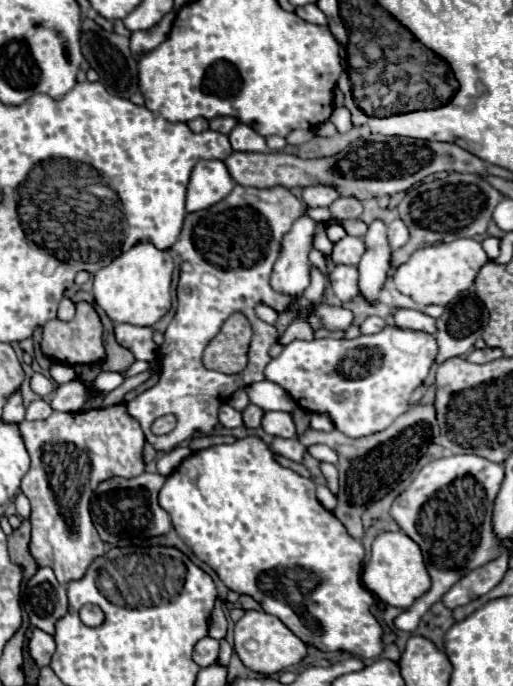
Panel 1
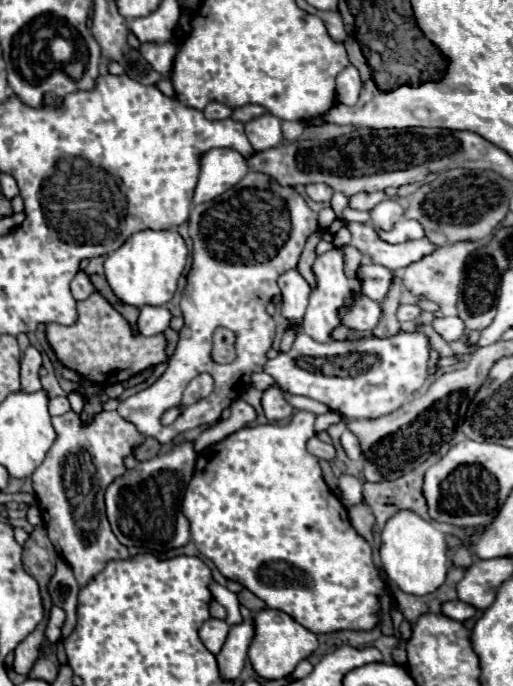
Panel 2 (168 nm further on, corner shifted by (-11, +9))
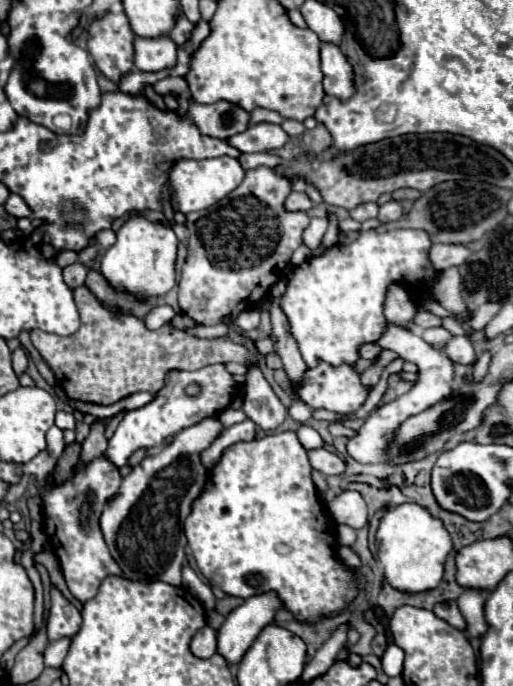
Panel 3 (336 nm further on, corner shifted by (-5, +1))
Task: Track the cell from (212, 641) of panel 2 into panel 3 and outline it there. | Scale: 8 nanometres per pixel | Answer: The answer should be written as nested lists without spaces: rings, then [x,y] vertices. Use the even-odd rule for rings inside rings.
[[[202,627],[190,641],[190,651],[200,657],[200,659],[208,659],[216,653],[216,631],[212,627]]]

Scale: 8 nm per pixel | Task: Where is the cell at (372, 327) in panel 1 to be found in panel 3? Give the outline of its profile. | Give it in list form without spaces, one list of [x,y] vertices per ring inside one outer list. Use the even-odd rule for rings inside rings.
[[[420,309],[420,311],[416,313],[416,317],[414,317],[414,323],[420,325],[420,327],[438,327],[438,325],[442,325],[442,319]]]

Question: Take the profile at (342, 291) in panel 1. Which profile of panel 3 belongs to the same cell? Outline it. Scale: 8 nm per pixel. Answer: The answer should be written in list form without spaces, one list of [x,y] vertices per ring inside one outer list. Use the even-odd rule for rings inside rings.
[[[390,285],[386,293],[386,303],[384,303],[384,315],[390,323],[408,327],[418,313],[418,307],[414,305],[410,293],[402,285]]]

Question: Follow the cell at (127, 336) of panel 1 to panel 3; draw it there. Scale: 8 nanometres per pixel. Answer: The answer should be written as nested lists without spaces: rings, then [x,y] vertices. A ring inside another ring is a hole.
[[[160,305],[160,307],[154,307],[146,317],[144,317],[144,323],[148,329],[160,329],[164,323],[172,321],[174,319],[174,309],[170,305]]]

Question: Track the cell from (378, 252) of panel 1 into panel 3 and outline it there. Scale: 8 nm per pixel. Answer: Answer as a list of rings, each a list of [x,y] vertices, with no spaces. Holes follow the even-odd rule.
[[[388,201],[388,203],[384,203],[382,207],[380,207],[380,215],[378,215],[378,219],[382,221],[382,223],[390,223],[390,221],[398,221],[402,217],[402,205],[398,203],[398,201]]]

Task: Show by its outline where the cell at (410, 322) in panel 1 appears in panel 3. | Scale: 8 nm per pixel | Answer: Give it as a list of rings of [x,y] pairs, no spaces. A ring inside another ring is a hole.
[[[452,337],[448,341],[448,345],[444,347],[446,355],[454,361],[454,363],[462,363],[462,365],[474,365],[476,361],[476,353],[472,343],[466,337]]]

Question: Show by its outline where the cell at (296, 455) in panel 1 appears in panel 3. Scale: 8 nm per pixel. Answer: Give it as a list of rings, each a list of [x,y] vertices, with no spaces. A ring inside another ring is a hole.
[[[326,449],[308,451],[308,459],[310,459],[310,465],[316,471],[324,473],[324,475],[340,475],[340,473],[344,473],[344,461],[336,453],[330,453]]]

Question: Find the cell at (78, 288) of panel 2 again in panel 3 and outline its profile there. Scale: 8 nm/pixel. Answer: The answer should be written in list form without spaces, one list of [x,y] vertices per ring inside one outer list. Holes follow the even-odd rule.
[[[72,263],[72,265],[68,265],[68,267],[64,267],[62,269],[62,273],[64,273],[64,281],[66,281],[66,285],[70,287],[70,289],[76,289],[76,287],[80,287],[82,283],[84,283],[84,279],[86,279],[86,267],[82,265],[82,263]]]

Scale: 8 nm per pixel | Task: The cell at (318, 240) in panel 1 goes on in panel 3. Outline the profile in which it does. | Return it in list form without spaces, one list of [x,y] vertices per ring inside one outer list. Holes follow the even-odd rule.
[[[394,323],[388,325],[386,333],[376,343],[382,349],[386,347],[384,343],[388,343],[388,349],[396,351],[402,359],[406,359],[410,363],[416,363],[418,365],[418,379],[406,395],[394,399],[392,403],[386,403],[386,405],[378,407],[358,429],[358,435],[348,441],[348,453],[360,463],[378,463],[378,437],[394,437],[398,427],[410,415],[418,415],[418,413],[426,411],[426,407],[432,407],[434,403],[440,403],[442,399],[448,399],[454,393],[454,363],[450,361],[450,357],[444,351],[436,351],[424,339],[416,337],[412,331],[408,331],[404,327],[398,327]]]

